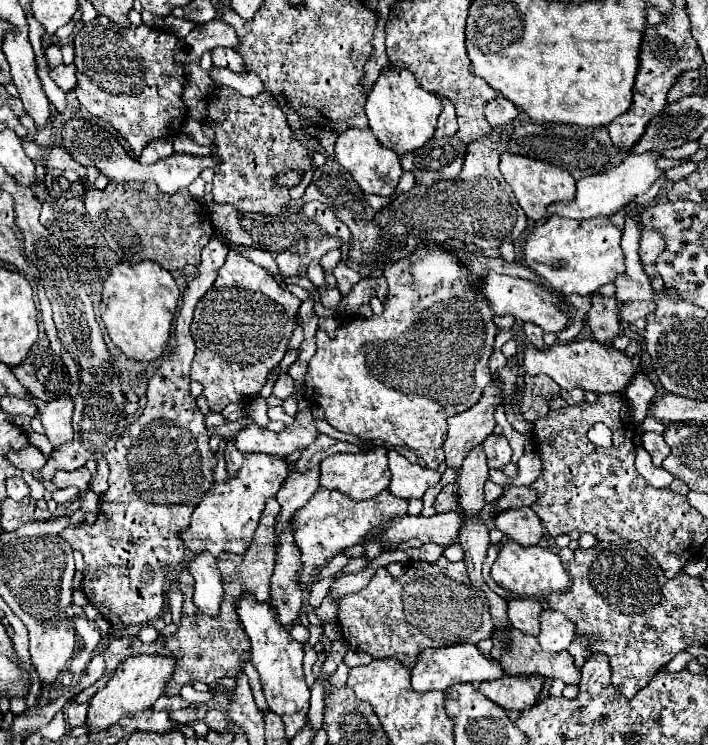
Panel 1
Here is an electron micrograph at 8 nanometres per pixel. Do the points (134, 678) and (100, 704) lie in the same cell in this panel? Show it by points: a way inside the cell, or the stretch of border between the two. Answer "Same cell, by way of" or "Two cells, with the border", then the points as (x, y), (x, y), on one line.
Same cell, by way of (121, 693)

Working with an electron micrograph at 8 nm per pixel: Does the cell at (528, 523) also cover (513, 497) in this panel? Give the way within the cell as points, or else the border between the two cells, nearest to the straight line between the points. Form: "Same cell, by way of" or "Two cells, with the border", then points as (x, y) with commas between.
Two cells, with the border (494, 518), (498, 516), (498, 514), (501, 514), (506, 510), (513, 510), (516, 508), (523, 507), (525, 508), (526, 506), (530, 507)

